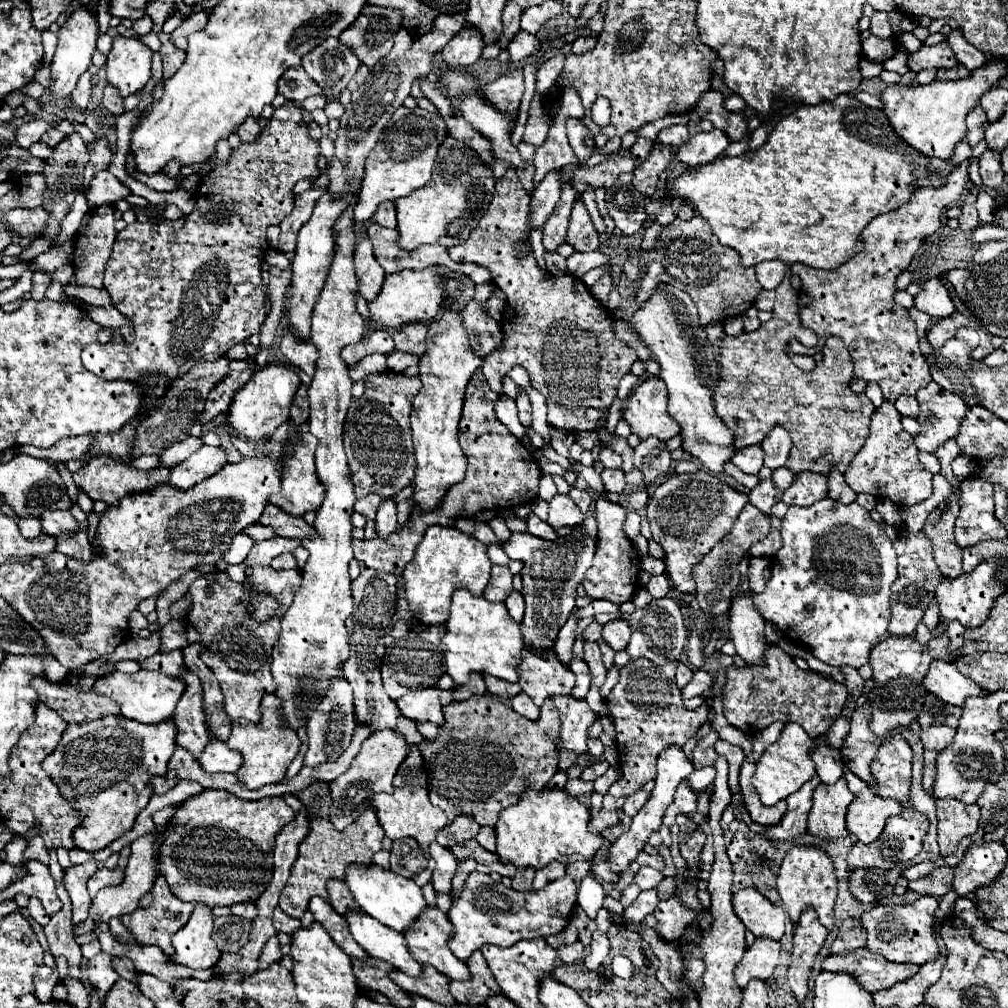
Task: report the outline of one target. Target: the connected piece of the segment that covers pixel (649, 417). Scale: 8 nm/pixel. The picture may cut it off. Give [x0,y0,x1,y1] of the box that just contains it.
[622,377,680,441]

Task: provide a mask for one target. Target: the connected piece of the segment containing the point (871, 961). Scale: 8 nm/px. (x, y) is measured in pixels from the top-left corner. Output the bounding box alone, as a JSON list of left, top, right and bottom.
[822,949,920,993]

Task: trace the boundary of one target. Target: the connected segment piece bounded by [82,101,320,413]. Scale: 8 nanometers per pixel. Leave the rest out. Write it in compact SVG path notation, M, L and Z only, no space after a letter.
M286 101L282 107L278 107L272 115L270 121L266 121L260 137L254 141L254 143L242 143L230 157L230 163L222 165L222 167L216 167L210 175L202 177L200 185L198 185L198 191L196 191L196 209L194 213L190 213L186 217L186 223L182 229L172 229L172 227L162 227L162 223L158 223L156 227L152 223L132 223L128 225L124 231L118 233L116 237L116 243L114 243L114 251L108 259L108 265L106 265L106 275L104 275L104 289L108 291L110 299L112 299L112 305L126 317L130 319L132 327L134 327L134 341L132 343L126 343L126 341L120 341L120 343L92 343L88 345L84 351L82 351L82 365L92 371L94 375L102 377L102 379L126 379L126 381L138 381L140 385L146 385L148 383L148 375L150 377L158 377L158 381L154 383L154 387L146 393L146 397L142 399L142 409L138 413L146 413L146 409L150 409L150 405L154 405L156 397L160 397L166 389L170 389L170 383L174 383L178 377L184 377L192 365L196 363L202 363L202 361L216 361L220 359L228 349L232 349L236 343L248 339L250 335L258 333L260 331L260 325L264 323L264 317L266 317L266 307L264 307L264 291L262 291L262 275L260 275L260 265L264 261L264 255L268 251L266 247L266 229L270 225L278 225L292 209L294 209L294 185L304 179L304 177L314 177L318 175L318 167L316 167L316 161L318 161L318 155L320 155L320 145L318 141L310 139L308 135L308 127L302 123L302 109L296 107L292 101Z

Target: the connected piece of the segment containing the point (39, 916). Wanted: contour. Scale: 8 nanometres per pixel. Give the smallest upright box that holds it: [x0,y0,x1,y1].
[28,899,48,927]

